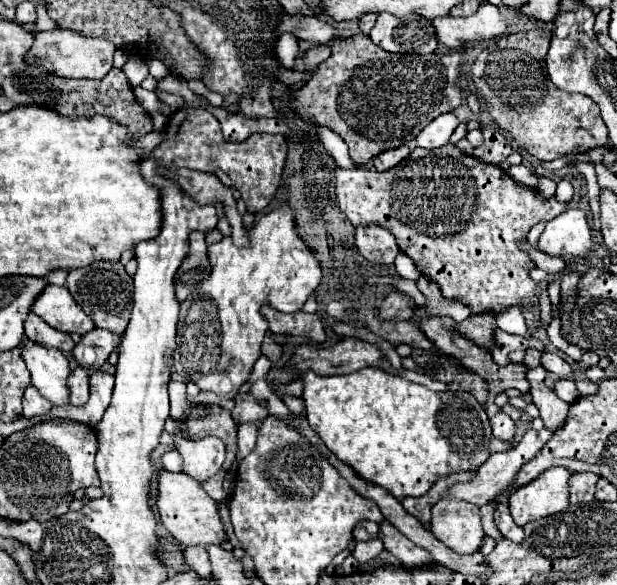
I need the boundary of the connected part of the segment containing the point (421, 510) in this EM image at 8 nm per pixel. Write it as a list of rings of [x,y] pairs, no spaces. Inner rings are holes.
[[[458,472],[458,474],[450,474],[448,478],[440,478],[424,496],[420,496],[420,498],[406,498],[404,500],[404,510],[408,514],[416,516],[420,522],[430,522],[430,508],[440,500],[442,492],[446,492],[456,482],[470,480],[474,474],[476,472]]]

